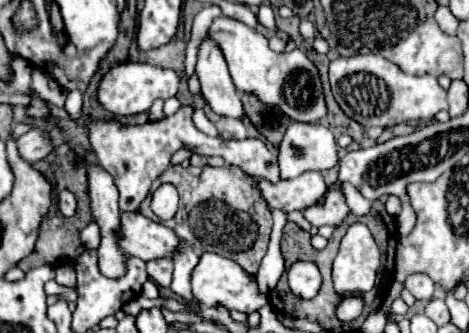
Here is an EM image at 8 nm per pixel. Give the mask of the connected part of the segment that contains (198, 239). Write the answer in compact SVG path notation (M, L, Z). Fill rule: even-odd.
M170 166L164 174L160 174L152 182L150 193L152 194L164 182L174 184L180 194L180 208L176 216L172 220L160 220L151 210L151 197L146 197L140 205L138 211L141 214L174 230L176 236L180 236L200 252L222 254L230 260L236 260L246 272L250 274L258 272L260 260L264 258L268 248L268 238L272 230L272 212L268 204L262 200L256 180L240 172L240 168L232 166L224 168Z

